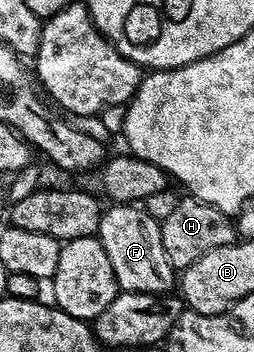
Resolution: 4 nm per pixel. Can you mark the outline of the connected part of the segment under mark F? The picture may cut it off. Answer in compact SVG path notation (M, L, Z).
M112 204L105 207L100 213L98 238L102 242L102 250L106 250L106 258L110 258L119 291L158 296L171 293L177 287L178 272L173 268L170 258L166 258L160 221L150 218L143 207L135 204Z

